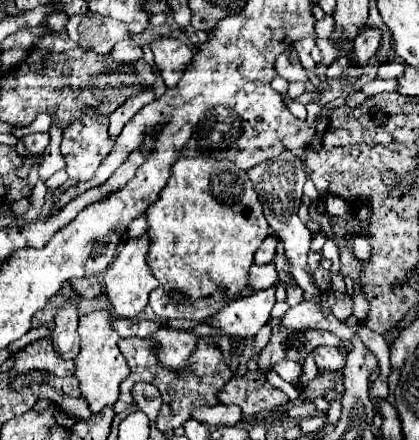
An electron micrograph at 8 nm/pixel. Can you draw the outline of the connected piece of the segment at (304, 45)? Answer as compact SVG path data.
M313 35L303 38L301 41L298 41L294 44L294 48L297 51L299 60L301 61L302 65L308 71L313 73L316 72L316 64L313 61L310 53L314 45L316 45L316 37Z

